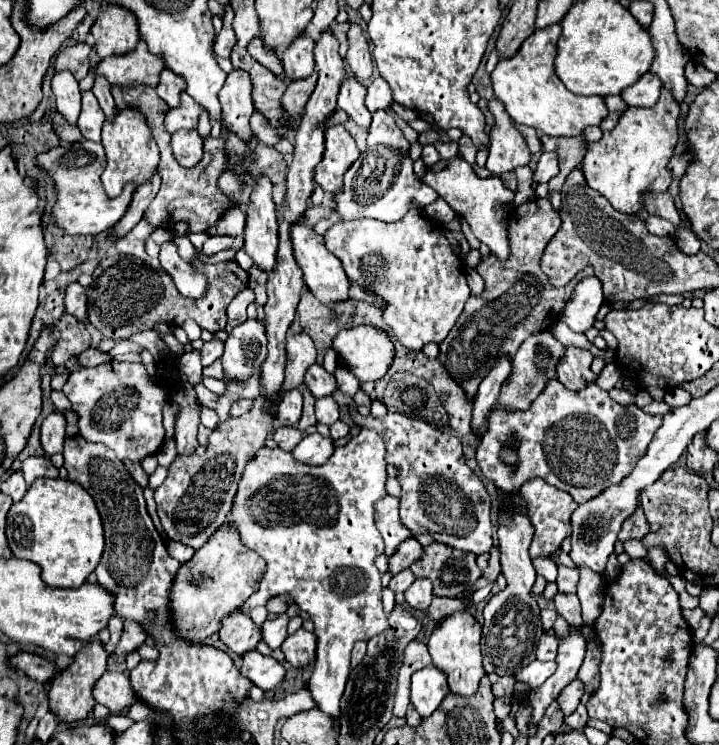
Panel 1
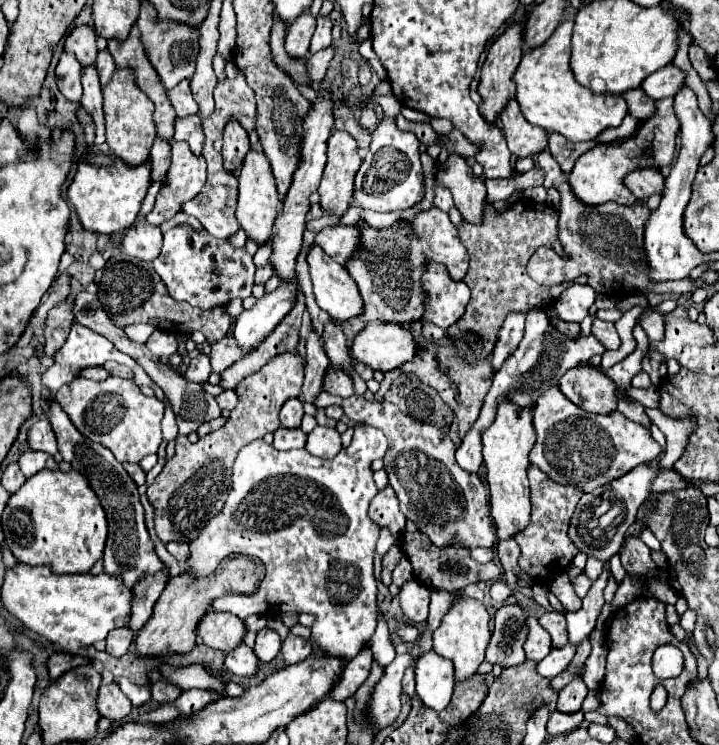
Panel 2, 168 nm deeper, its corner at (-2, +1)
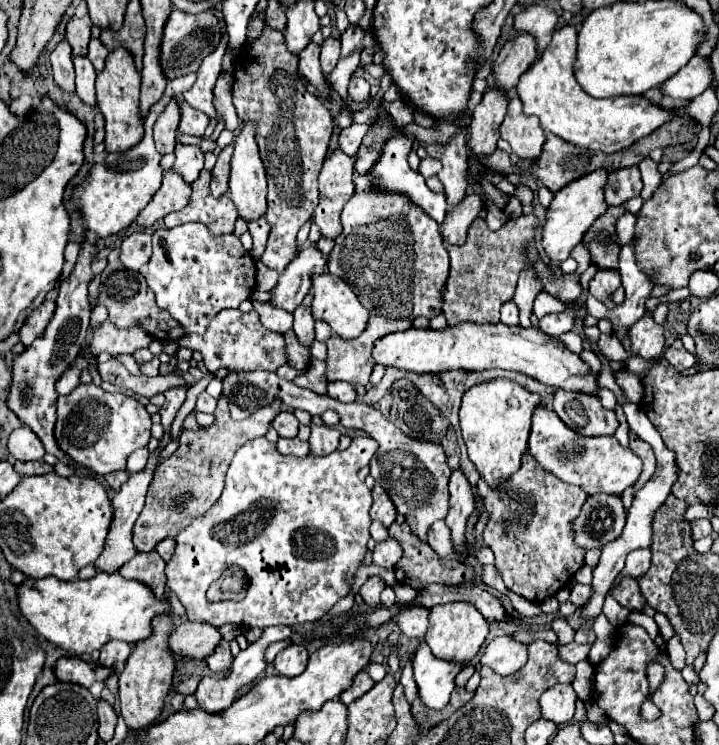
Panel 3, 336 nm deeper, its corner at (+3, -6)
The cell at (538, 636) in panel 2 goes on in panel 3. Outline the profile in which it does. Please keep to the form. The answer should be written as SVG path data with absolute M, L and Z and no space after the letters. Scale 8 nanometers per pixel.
M514 636L494 638L482 656L482 666L490 666L502 676L514 674L528 662L528 646L518 642Z

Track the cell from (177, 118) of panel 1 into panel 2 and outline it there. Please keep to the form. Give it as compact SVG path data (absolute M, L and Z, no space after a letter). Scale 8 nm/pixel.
M191 115L191 117L175 121L175 137L173 137L173 141L185 141L195 155L203 155L205 135L203 135L203 129L201 129L199 115Z

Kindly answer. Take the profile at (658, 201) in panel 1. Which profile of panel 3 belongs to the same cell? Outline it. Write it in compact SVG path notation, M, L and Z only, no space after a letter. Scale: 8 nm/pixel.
M638 166L620 168L608 174L608 182L604 186L604 196L608 204L624 204L642 192L642 176Z

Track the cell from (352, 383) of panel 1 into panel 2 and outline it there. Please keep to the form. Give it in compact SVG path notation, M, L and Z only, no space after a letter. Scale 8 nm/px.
M329 319L323 327L323 341L325 341L325 351L331 359L331 363L339 365L339 367L347 367L347 369L353 369L353 363L351 363L351 357L347 353L347 339L345 339L345 333Z

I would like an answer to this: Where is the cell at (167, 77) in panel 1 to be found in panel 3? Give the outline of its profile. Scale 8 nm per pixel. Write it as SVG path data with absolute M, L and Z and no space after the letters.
M178 102L180 106L180 126L178 130L182 134L194 134L194 136L202 136L206 126L208 126L208 116L200 110L194 110L188 102Z

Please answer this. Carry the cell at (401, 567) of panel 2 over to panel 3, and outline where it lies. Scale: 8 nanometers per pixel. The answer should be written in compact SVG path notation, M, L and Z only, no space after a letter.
M388 538L386 542L376 544L372 556L374 556L374 564L376 566L386 568L386 570L394 570L398 560L402 558L402 548L400 548L400 544L396 544L396 540Z

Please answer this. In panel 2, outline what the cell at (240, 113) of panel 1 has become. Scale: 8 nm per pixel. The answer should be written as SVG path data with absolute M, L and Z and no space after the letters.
M231 121L223 133L223 165L225 165L225 171L237 171L241 167L249 147L251 145L249 145L247 131L237 121Z

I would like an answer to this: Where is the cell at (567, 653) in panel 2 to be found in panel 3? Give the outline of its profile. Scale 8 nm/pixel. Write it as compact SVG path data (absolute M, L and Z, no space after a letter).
M572 642L572 644L558 644L558 656L566 664L578 664L580 660L586 660L588 658L588 650L590 650L588 644L584 644L584 646L576 644L576 642Z

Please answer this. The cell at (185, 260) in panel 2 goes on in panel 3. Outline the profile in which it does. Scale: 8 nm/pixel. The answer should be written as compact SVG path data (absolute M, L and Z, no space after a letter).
M182 224L176 228L158 228L152 234L154 254L148 262L146 282L150 290L156 294L156 304L162 310L168 310L174 320L182 324L186 334L204 332L212 316L216 316L224 308L238 308L250 296L250 290L256 286L256 264L250 258L250 252L244 250L240 240L234 234L228 236L212 236L204 224Z

